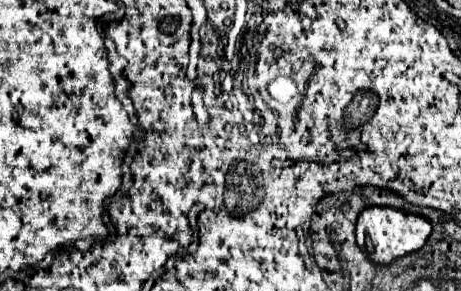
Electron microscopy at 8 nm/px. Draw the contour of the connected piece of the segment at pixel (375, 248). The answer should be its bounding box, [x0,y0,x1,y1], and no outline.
[357,209,431,265]

